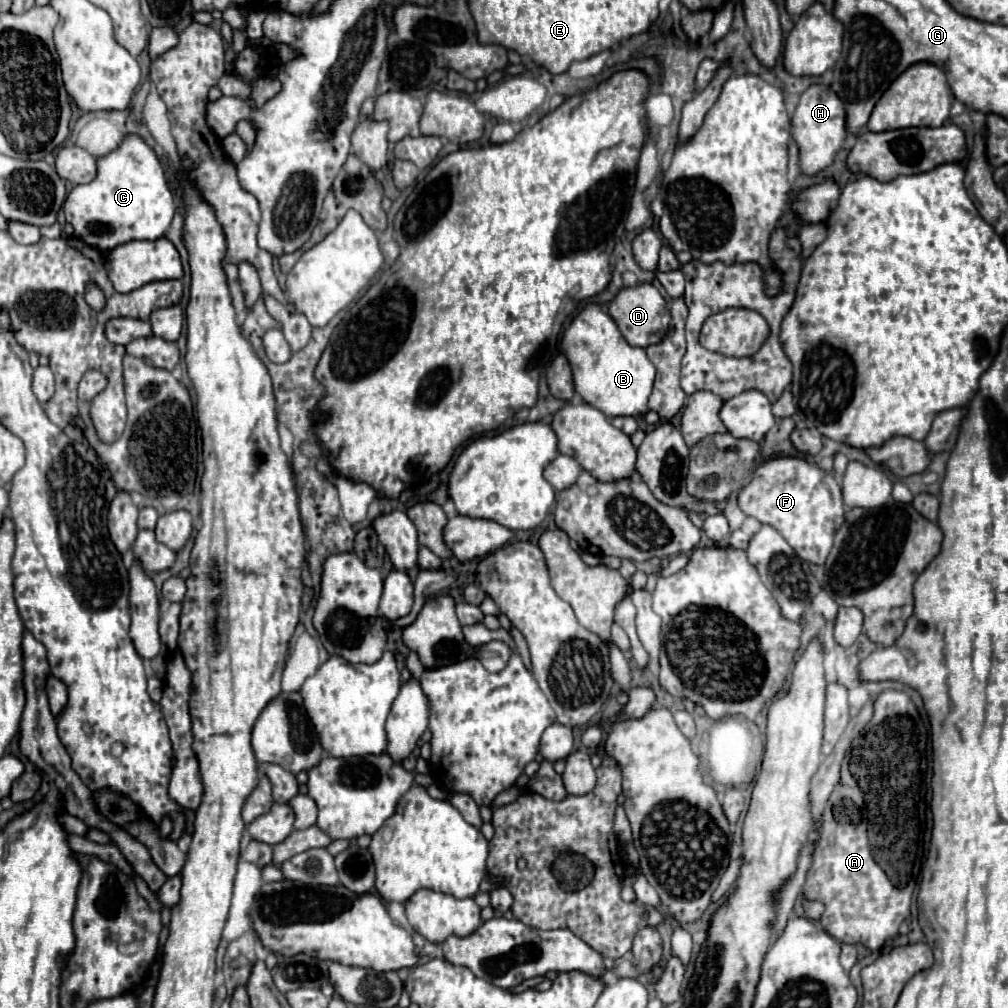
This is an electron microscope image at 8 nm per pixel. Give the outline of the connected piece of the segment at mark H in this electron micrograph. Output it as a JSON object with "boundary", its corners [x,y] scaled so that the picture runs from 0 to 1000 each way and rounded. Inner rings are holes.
{"boundary":[[[809,83],[795,93],[795,99],[785,117],[785,135],[787,135],[787,143],[793,151],[791,165],[797,173],[807,175],[813,169],[818,169],[826,163],[828,151],[836,145],[836,141],[840,137],[840,129],[838,129],[836,101],[830,97],[830,93],[822,85]]]}

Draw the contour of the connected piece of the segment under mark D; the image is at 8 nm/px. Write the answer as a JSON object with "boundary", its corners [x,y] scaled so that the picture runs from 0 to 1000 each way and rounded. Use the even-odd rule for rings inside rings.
{"boundary":[[[634,282],[630,286],[618,286],[608,300],[604,302],[604,313],[610,317],[614,329],[618,331],[618,335],[626,341],[626,343],[634,343],[634,345],[642,345],[646,341],[652,341],[660,335],[662,325],[664,325],[664,306],[660,296],[654,292],[654,288],[648,282]]]}

